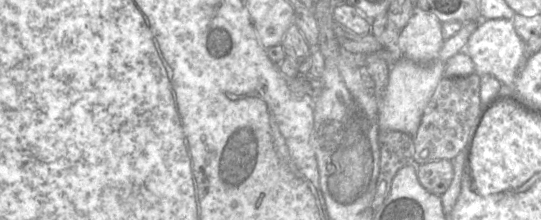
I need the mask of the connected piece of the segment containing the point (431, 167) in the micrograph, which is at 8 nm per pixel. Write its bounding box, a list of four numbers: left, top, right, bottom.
[417,159,453,196]

